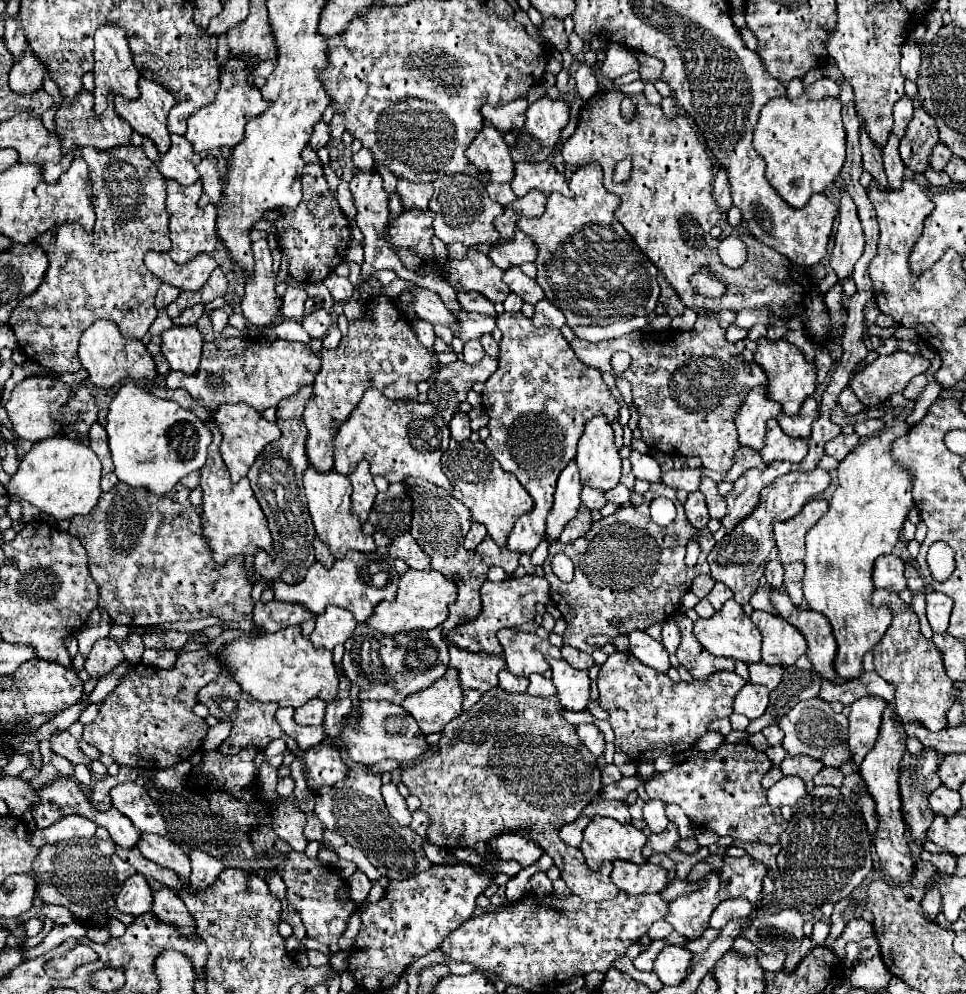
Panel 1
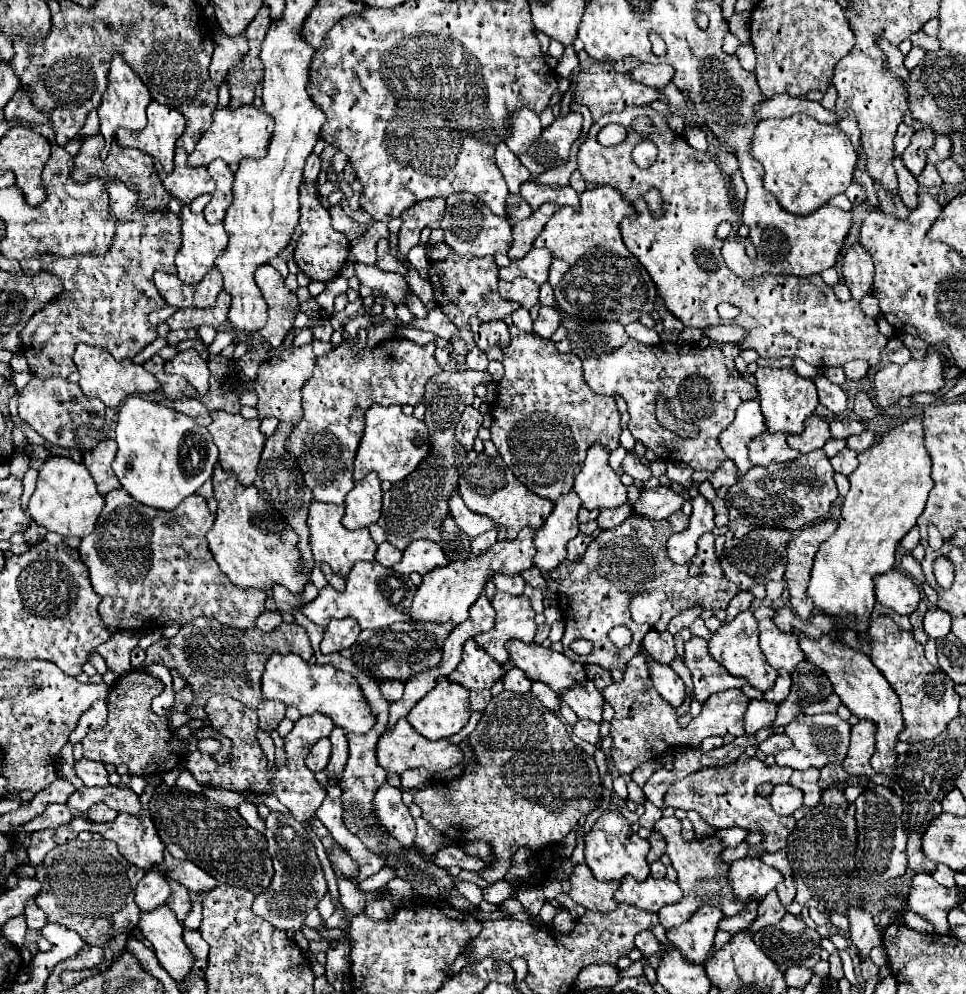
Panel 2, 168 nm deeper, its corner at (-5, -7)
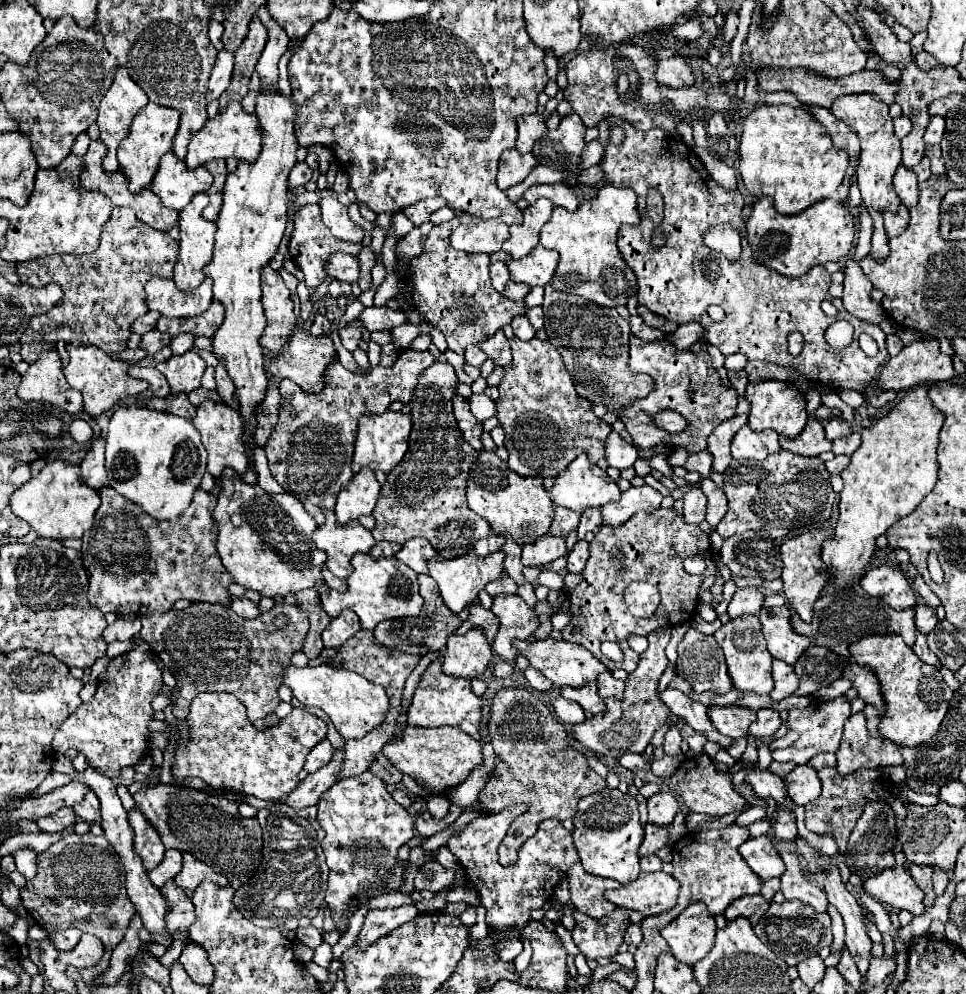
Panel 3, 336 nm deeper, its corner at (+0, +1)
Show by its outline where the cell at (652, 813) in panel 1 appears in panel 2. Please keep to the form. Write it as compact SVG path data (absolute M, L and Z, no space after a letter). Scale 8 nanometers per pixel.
M663 816L655 828L659 830L659 833L664 836L665 844L667 844L667 856L671 858L671 864L673 868L677 870L677 884L683 892L683 898L681 902L677 904L671 904L671 906L665 906L665 910L659 910L659 924L669 930L673 926L679 926L683 924L685 920L689 920L701 906L709 904L709 906L717 906L723 916L733 916L735 912L743 910L743 906L749 902L749 900L739 900L735 894L733 894L733 888L727 880L727 874L729 874L729 864L721 860L721 852L723 852L723 844L721 840L717 840L715 836L711 838L695 838L691 842L683 840L681 832L681 820L677 820L675 816Z

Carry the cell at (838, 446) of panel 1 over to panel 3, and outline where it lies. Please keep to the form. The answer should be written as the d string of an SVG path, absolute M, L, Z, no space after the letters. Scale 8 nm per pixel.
M840 454L840 456L832 458L832 460L828 460L828 462L826 462L826 468L828 468L830 474L840 474L840 472L848 466L848 462L850 462L850 458L844 456L844 454Z

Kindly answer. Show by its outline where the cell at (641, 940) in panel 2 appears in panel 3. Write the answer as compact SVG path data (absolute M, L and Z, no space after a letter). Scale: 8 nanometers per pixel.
M630 924L630 926L626 928L624 942L626 942L626 944L636 944L636 946L642 942L642 932L640 932L640 926L638 926L638 924Z

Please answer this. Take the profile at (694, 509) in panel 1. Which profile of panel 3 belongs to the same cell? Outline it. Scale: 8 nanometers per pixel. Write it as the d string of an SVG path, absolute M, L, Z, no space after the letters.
M696 486L684 494L684 518L688 524L700 524L706 516L706 496Z

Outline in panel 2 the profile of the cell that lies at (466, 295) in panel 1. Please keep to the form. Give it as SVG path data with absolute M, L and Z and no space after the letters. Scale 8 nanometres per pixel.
M471 318L471 330L475 336L475 344L483 352L487 352L493 346L499 346L499 348L509 346L509 328L505 322L487 322L487 326L483 326L483 322L479 322L477 318Z

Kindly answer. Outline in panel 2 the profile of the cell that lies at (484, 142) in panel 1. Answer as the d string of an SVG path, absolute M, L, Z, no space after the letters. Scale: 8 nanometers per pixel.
M501 142L497 146L495 158L497 158L497 166L499 166L499 170L505 176L505 182L509 186L509 194L519 194L519 186L533 180L531 172L519 162L519 158L507 148L505 142Z

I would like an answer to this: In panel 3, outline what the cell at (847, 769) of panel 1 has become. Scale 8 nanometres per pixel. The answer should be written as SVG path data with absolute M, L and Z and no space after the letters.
M818 754L814 756L810 762L808 762L814 770L820 770L820 768L826 768L826 766L836 766L836 756L834 754Z

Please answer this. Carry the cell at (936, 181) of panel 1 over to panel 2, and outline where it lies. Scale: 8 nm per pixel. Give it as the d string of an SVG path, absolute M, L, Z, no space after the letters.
M927 164L925 166L925 170L917 176L917 182L921 186L941 186L943 184L943 180L939 178L939 174L937 174L937 170L935 170L933 164Z

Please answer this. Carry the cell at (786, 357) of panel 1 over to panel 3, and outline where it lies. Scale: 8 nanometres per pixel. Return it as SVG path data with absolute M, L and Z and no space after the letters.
M758 380L750 382L746 386L746 398L750 400L750 420L748 426L756 432L760 430L776 430L782 436L798 436L802 428L806 426L806 398L804 392L798 390L792 382L782 382L782 380Z

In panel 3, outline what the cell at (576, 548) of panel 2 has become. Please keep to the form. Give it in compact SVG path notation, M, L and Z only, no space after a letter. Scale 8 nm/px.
M578 540L574 544L574 548L568 552L568 564L566 570L572 574L578 574L584 570L584 564L588 560L588 542L586 540Z

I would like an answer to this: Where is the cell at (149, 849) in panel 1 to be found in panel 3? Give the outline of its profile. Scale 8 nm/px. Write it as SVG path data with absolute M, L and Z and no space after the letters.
M186 852L186 854L182 854L182 858L184 858L184 866L182 866L182 870L174 876L174 882L176 882L180 888L192 892L192 890L194 890L200 882L204 882L204 880L212 880L214 884L220 884L220 886L228 886L228 884L230 884L224 874L214 872L210 866L206 866L206 864L200 862L200 860L196 860L192 854Z

